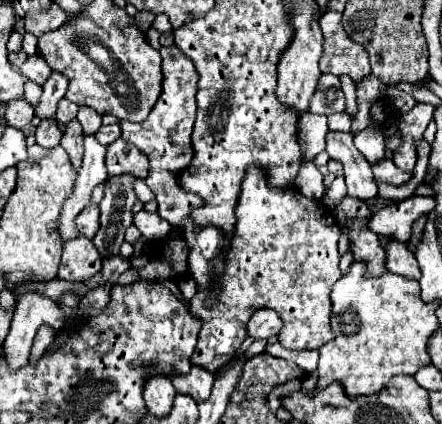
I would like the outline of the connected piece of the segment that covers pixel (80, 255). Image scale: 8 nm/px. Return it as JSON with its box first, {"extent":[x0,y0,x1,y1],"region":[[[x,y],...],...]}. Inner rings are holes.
{"extent":[59,237,101,281],"region":[[[79,237],[63,245],[63,259],[59,265],[59,279],[65,281],[87,281],[101,271],[101,253],[91,239]]]}

